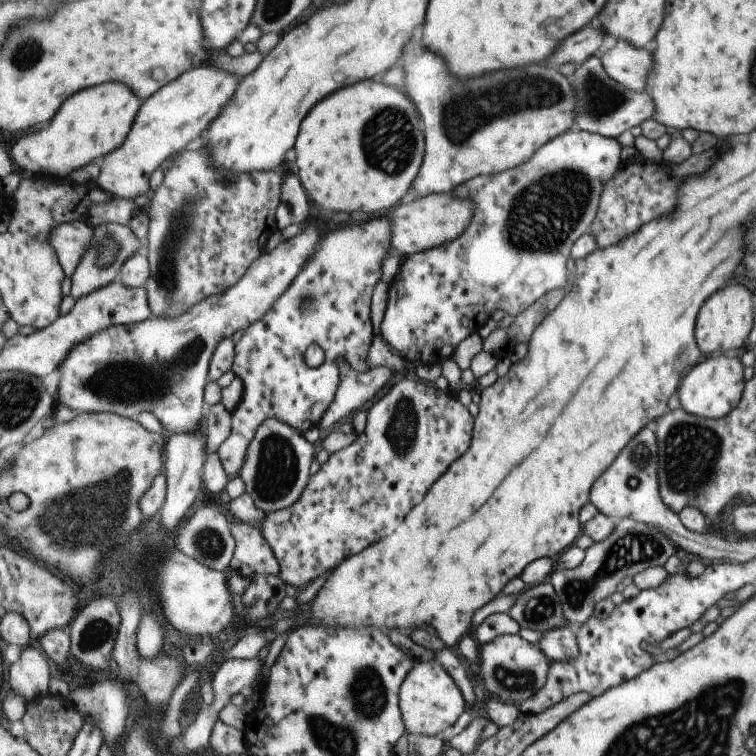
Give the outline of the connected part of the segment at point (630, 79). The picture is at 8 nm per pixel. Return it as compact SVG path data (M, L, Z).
M617 39L615 46L600 57L603 72L611 80L634 93L647 92L646 84L651 70L651 54L629 41Z

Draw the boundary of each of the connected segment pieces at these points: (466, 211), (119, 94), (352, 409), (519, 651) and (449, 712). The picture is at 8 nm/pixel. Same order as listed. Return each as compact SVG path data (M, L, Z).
M454 191L430 194L415 199L406 205L398 205L394 216L394 235L391 239L392 251L400 257L424 253L432 248L442 247L459 239L471 226L476 215L476 202L471 197L460 197Z
M101 84L71 96L63 104L63 112L55 116L51 126L24 136L13 148L11 154L20 170L27 175L55 176L54 179L67 179L75 171L87 167L97 158L105 158L123 146L134 126L135 119L143 102L125 84Z
M340 361L340 369L342 384L338 388L334 403L317 425L321 430L336 430L340 423L353 417L361 408L365 408L367 402L375 400L375 396L379 396L379 392L395 376L395 369L387 366L376 366L370 371L360 373L353 370L349 363Z
M518 633L501 635L484 645L478 644L478 658L482 681L488 688L489 696L517 705L534 697L546 686L552 667L551 660L539 644L527 642Z
M437 658L415 662L410 674L403 681L400 691L402 715L407 733L437 735L453 726L459 716L469 710L466 697L457 681Z

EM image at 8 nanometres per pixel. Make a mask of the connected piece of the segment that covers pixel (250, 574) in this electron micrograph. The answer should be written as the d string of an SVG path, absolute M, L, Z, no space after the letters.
M237 520L231 525L236 549L230 564L230 570L253 580L256 576L278 576L281 565L274 549L263 536L261 528Z

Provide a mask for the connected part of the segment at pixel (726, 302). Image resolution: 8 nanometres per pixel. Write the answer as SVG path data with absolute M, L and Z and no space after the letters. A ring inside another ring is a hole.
M725 286L717 290L705 304L699 308L697 324L695 324L695 342L704 356L725 354L727 350L735 350L747 338L752 327L754 306L751 304L751 293L743 286Z

